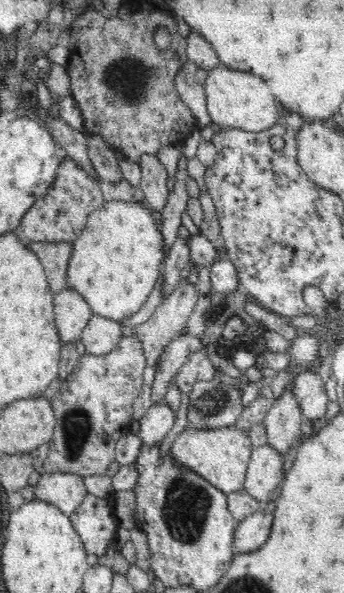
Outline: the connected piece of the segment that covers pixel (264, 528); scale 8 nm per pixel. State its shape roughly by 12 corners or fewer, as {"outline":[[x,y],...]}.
{"outline":[[260,510],[238,521],[234,550],[254,552],[264,546],[272,513]]}

